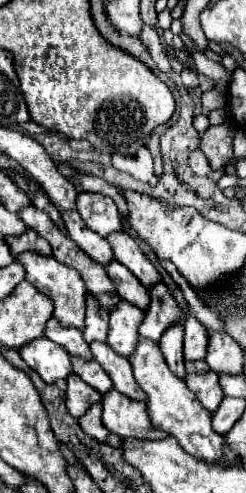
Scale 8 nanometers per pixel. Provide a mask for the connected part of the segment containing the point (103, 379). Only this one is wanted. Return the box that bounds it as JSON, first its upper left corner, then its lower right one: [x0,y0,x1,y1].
[73,357,113,395]

